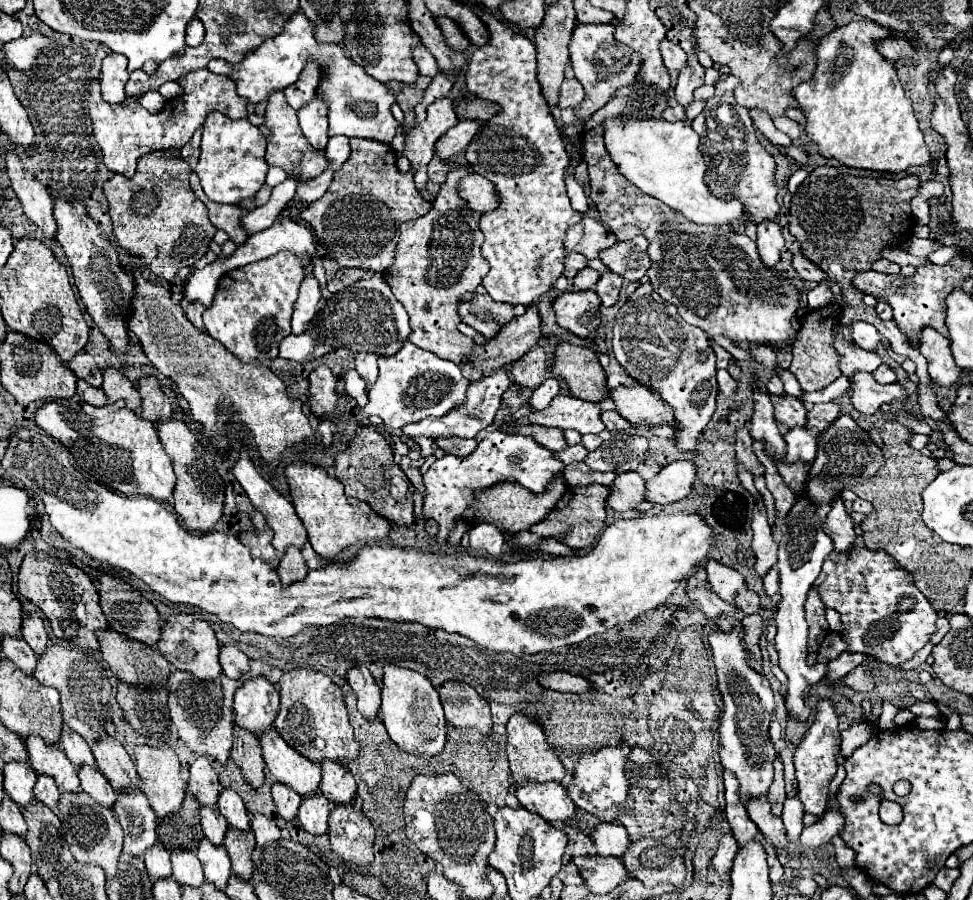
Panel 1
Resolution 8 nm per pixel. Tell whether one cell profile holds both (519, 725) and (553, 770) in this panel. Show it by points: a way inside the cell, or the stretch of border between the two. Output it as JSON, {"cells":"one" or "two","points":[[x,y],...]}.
{"cells":"one","points":[[527,747],[540,755]]}

